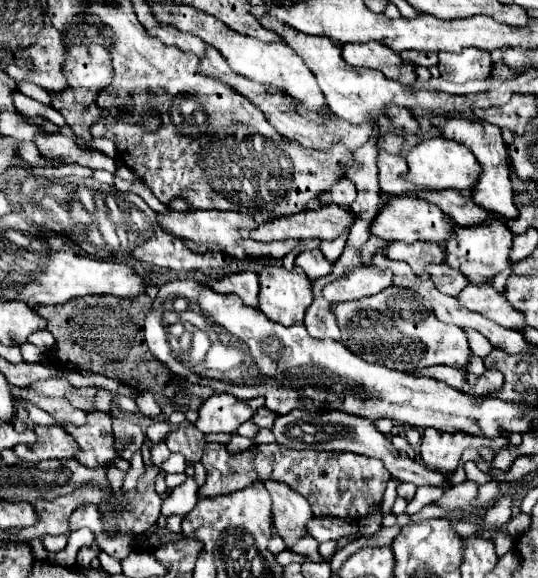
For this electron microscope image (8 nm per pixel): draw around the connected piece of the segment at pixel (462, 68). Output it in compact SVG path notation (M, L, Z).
M470 48L462 50L462 54L438 52L440 62L438 70L444 80L450 82L468 82L468 80L484 80L492 74L492 58L490 52Z

